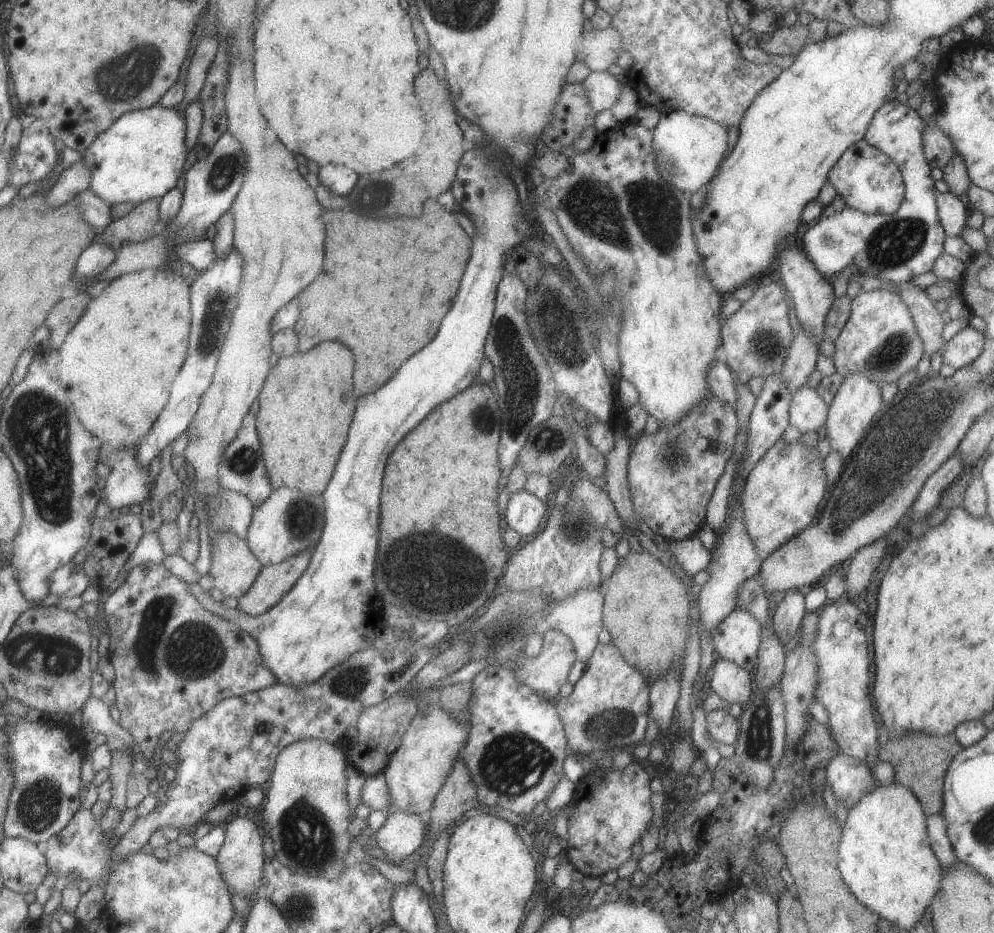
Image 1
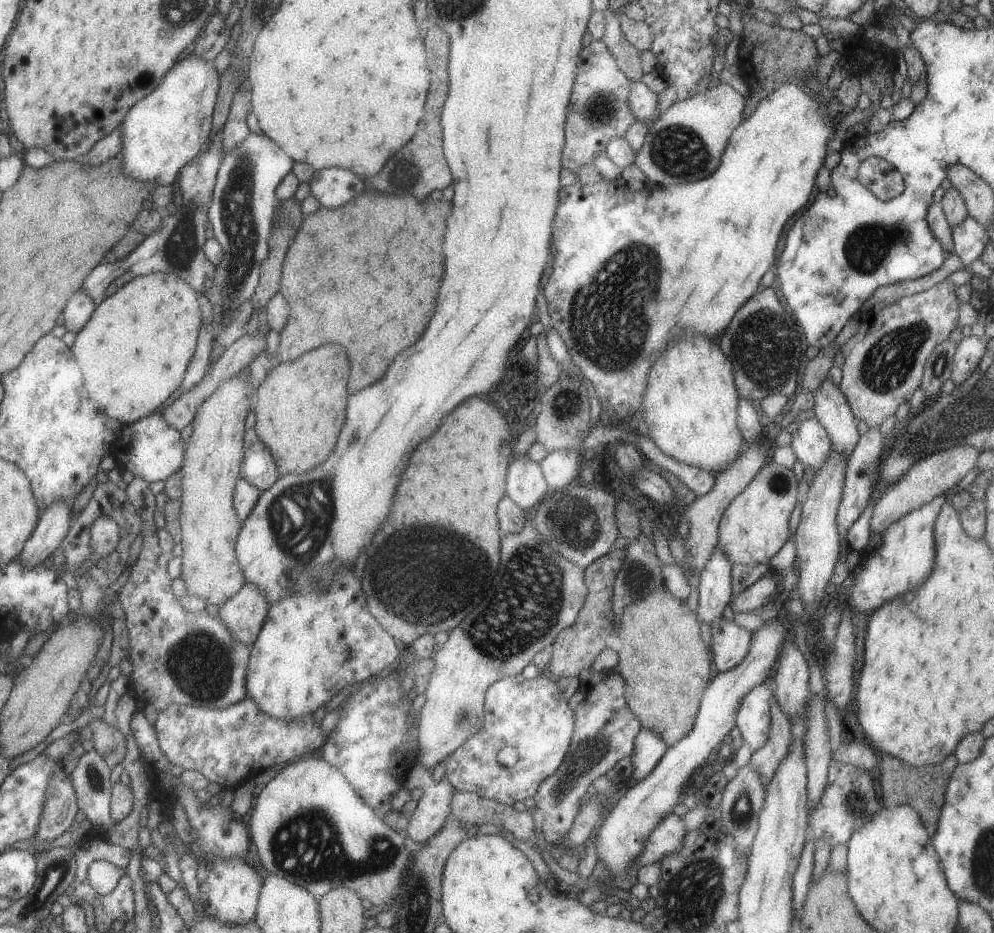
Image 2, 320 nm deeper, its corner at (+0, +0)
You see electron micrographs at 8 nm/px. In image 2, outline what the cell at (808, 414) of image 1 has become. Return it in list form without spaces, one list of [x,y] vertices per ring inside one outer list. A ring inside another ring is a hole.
[[[810,414],[809,418],[801,422],[793,434],[790,447],[795,453],[796,460],[804,468],[811,468],[814,474],[822,469],[822,465],[829,456],[831,443],[827,432],[819,421]]]

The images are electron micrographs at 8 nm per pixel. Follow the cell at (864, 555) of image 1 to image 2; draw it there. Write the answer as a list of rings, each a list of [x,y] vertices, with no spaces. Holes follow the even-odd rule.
[[[957,445],[943,451],[932,452],[916,460],[916,463],[905,470],[895,483],[891,483],[882,490],[880,498],[873,507],[869,520],[869,532],[873,531],[881,535],[892,522],[953,489],[959,480],[974,468],[978,456],[976,448],[969,445]]]

